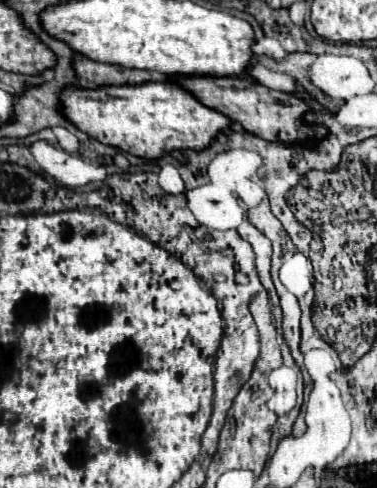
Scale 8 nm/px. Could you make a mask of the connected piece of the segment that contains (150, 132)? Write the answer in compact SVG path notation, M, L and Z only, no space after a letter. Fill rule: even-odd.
M173 79L159 83L149 81L143 85L109 85L99 89L67 87L61 93L61 101L63 115L83 133L143 159L161 159L165 153L177 149L203 151L221 131L227 131L233 125L229 117L205 107L193 93Z

